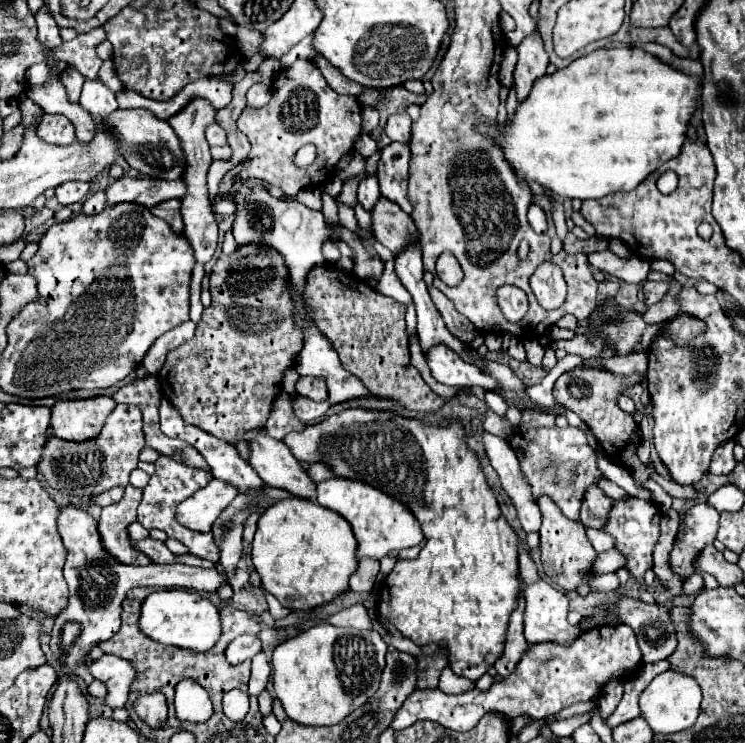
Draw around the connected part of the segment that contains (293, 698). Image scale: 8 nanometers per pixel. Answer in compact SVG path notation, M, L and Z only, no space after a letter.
M317 624L273 650L273 686L289 718L305 726L333 726L361 708L379 688L387 644L375 630Z

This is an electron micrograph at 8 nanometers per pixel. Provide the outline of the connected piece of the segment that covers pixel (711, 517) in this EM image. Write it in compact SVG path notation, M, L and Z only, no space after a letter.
M697 502L691 506L685 514L685 536L681 542L675 542L671 550L671 568L677 576L691 576L693 574L693 560L695 556L705 548L705 544L711 544L717 536L717 526L719 526L719 512L707 504L707 502Z

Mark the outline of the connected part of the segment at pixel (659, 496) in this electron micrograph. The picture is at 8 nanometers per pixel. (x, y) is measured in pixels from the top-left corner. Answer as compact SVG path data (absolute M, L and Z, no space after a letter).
M648 480L641 488L652 493L652 500L659 506L662 513L666 513L671 508L672 497L654 480Z

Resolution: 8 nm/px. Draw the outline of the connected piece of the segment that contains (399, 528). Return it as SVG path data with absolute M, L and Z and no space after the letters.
M331 478L317 486L315 500L317 504L339 512L351 524L353 534L357 538L357 552L355 552L357 560L361 558L381 560L389 552L399 552L403 548L417 546L423 540L423 532L411 510L367 484L345 480L345 478Z

